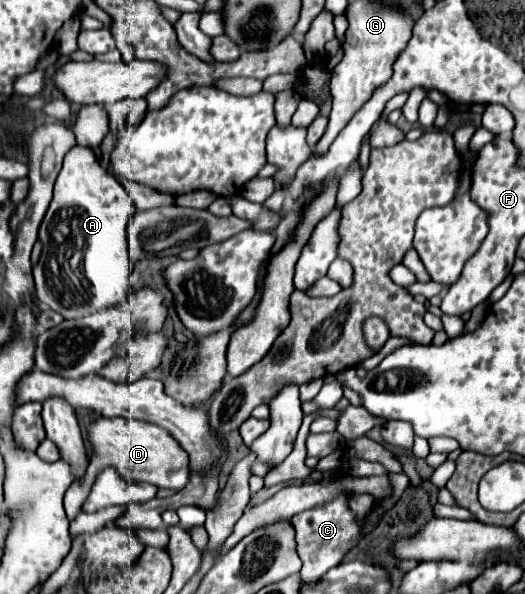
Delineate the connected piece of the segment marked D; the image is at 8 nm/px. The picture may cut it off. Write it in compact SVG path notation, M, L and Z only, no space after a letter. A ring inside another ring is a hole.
M124 417L114 419L94 419L90 425L90 441L94 445L94 455L90 459L84 477L72 483L64 495L63 505L70 521L76 518L82 507L82 501L90 493L96 475L104 467L116 467L118 473L126 481L138 481L138 483L154 483L160 489L184 489L190 481L190 465L188 465L188 453L182 449L182 445L162 427L146 423L146 421L134 421Z

